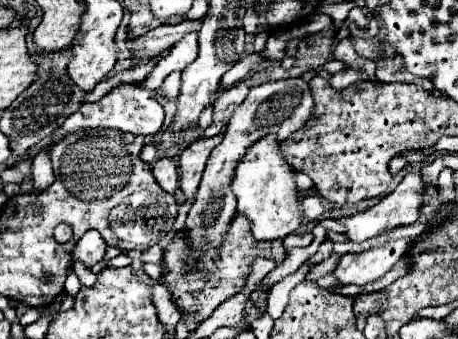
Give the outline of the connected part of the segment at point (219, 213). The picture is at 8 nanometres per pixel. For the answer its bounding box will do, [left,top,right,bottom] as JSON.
[187,78,313,250]

